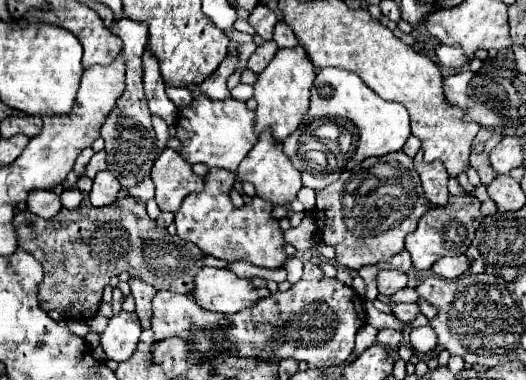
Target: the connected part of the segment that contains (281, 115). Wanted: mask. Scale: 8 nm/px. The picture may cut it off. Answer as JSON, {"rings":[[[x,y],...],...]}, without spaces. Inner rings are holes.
{"rings":[[[302,46],[280,48],[272,62],[258,74],[258,82],[254,84],[254,98],[258,100],[256,108],[256,134],[260,136],[264,130],[270,130],[278,142],[284,142],[302,122],[310,104],[310,88],[316,78],[316,66],[310,62],[306,50]]]}

